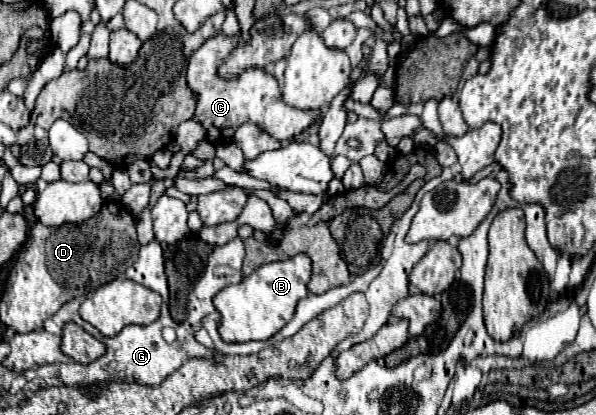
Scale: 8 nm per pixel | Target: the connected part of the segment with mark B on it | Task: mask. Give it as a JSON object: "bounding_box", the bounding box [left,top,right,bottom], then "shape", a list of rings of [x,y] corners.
{"bounding_box":[215,253,311,343],"shape":[[[299,253],[287,261],[265,263],[257,267],[249,277],[237,285],[229,285],[215,295],[215,307],[221,313],[219,335],[227,343],[243,341],[265,341],[273,337],[281,327],[285,327],[299,303],[307,297],[307,283],[311,277],[311,259]]]}

